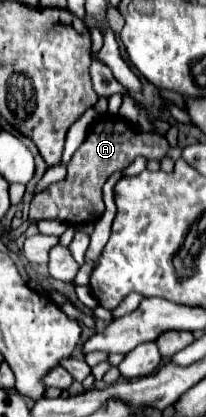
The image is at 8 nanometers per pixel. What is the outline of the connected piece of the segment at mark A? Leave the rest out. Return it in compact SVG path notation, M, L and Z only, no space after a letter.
M103 114L89 126L85 142L73 154L67 166L67 178L63 182L51 184L47 190L33 196L29 218L61 220L71 226L95 222L105 212L101 188L113 172L127 168L137 156L145 156L147 160L161 160L163 156L167 156L167 152L169 152L169 142L165 136L141 132L123 116Z

